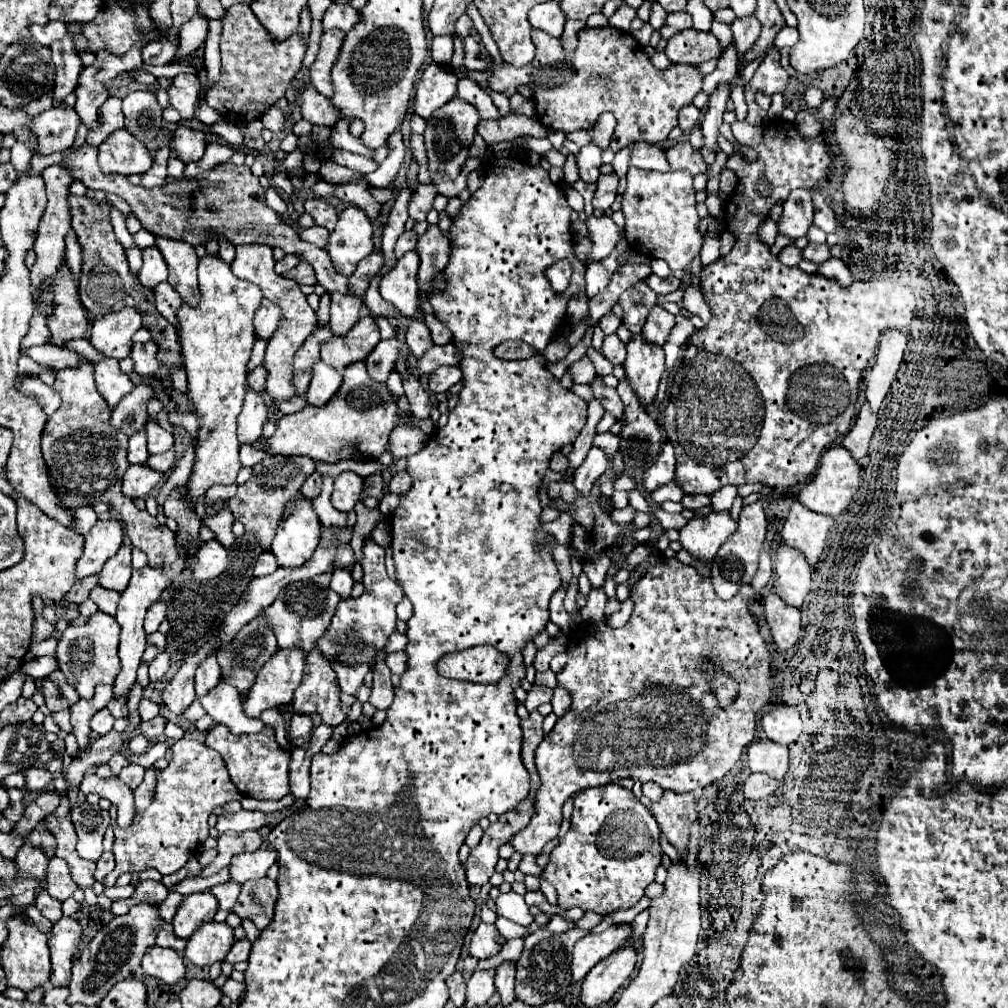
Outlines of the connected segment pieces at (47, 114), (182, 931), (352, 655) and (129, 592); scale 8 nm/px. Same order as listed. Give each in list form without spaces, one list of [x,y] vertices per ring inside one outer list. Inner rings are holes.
[[[59,103],[49,111],[43,111],[33,119],[29,131],[37,139],[37,153],[51,155],[55,151],[65,151],[73,145],[79,119],[73,107]]]
[[[209,891],[185,895],[177,909],[177,915],[173,919],[175,935],[189,939],[203,923],[207,923],[215,917],[217,909],[219,909],[219,903]]]
[[[367,539],[363,543],[363,585],[365,593],[357,599],[341,601],[337,613],[331,619],[331,627],[325,637],[319,639],[319,649],[327,659],[345,659],[345,663],[369,663],[375,661],[375,651],[385,649],[389,635],[395,631],[395,605],[403,597],[403,589],[389,579],[385,571],[385,549]]]
[[[143,567],[139,571],[133,571],[133,577],[129,581],[129,587],[121,593],[119,609],[117,609],[117,623],[121,625],[121,639],[119,639],[119,659],[121,659],[121,671],[113,685],[113,697],[115,699],[129,699],[129,691],[133,689],[137,681],[137,667],[141,663],[141,655],[147,647],[147,635],[143,631],[143,617],[147,609],[161,597],[161,591],[171,583],[171,579],[165,579],[161,571],[153,571],[151,567]]]

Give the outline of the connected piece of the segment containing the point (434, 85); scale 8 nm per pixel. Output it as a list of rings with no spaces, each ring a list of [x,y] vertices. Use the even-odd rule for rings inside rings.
[[[431,63],[427,65],[427,69],[423,71],[417,83],[417,91],[413,99],[413,113],[429,121],[433,111],[449,103],[455,95],[457,95],[457,77],[449,69],[437,63]]]

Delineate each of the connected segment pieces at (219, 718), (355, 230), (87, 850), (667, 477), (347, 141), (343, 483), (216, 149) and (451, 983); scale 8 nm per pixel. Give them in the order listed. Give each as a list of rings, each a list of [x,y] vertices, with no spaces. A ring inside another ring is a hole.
[[[221,679],[219,685],[207,691],[207,695],[199,699],[199,703],[213,717],[215,723],[227,725],[235,733],[257,733],[263,729],[263,723],[259,719],[245,715],[239,691],[225,679]]]
[[[347,207],[337,221],[337,227],[333,229],[333,233],[329,235],[329,245],[327,245],[327,253],[331,255],[333,267],[337,273],[341,275],[353,275],[353,271],[357,269],[357,263],[367,257],[373,251],[373,225],[367,219],[365,211],[361,211],[359,207]]]
[[[79,803],[71,809],[71,819],[77,827],[77,853],[83,859],[97,861],[103,853],[103,835],[111,823],[109,811],[99,805]]]
[[[665,443],[659,459],[645,471],[643,485],[647,491],[655,491],[661,485],[667,485],[675,479],[675,455],[673,455],[673,445]]]
[[[352,119],[339,120],[332,129],[329,142],[337,149],[342,149],[371,158],[374,154],[373,149],[363,146],[358,138],[349,134],[349,125]]]
[[[345,471],[341,473],[337,479],[335,479],[335,489],[333,489],[333,495],[331,495],[331,503],[337,511],[345,511],[349,513],[359,495],[361,495],[361,487],[363,487],[363,479],[353,473],[353,471]]]
[[[209,143],[205,155],[203,155],[199,161],[187,163],[187,167],[185,167],[185,177],[193,177],[193,175],[199,175],[199,173],[203,173],[203,171],[209,171],[209,169],[213,169],[213,167],[217,167],[217,165],[229,161],[233,153],[235,153],[235,149],[229,149],[229,147],[217,145],[217,143]]]
[[[459,969],[447,979],[447,987],[449,987],[449,999],[457,1007],[461,1007],[465,1003],[465,979],[461,977],[461,971]]]

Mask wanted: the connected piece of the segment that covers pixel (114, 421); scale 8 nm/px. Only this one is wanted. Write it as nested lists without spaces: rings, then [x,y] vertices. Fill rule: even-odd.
[[[139,383],[135,385],[135,389],[125,395],[125,399],[121,399],[121,403],[113,409],[111,413],[111,425],[121,429],[125,435],[133,435],[135,431],[143,429],[149,415],[147,415],[147,401],[155,397],[155,391],[145,385]]]

